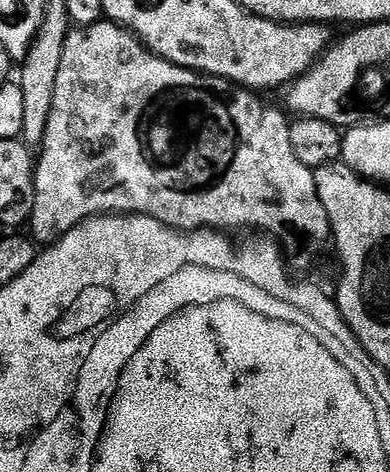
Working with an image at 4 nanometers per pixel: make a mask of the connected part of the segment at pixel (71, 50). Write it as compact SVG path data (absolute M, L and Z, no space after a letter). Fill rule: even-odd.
M104 18L98 20L95 24L90 24L84 28L76 27L74 30L67 33L65 38L65 51L61 53L61 71L57 73L57 90L53 90L53 108L49 110L49 124L45 126L45 138L41 145L41 151L38 153L39 164L34 165L35 169L35 205L31 211L29 221L30 235L34 237L40 245L50 246L64 236L69 230L73 230L78 224L82 224L84 220L90 220L93 216L105 216L108 214L134 214L136 216L148 216L157 222L161 222L170 228L178 228L179 231L189 233L196 230L231 230L227 228L256 228L256 233L266 234L270 239L278 242L281 245L281 251L290 267L307 268L319 255L323 252L323 247L328 247L331 240L331 223L325 214L325 206L321 206L321 198L317 194L317 182L312 169L306 168L301 162L297 162L297 154L293 154L293 145L289 143L289 130L291 129L291 120L278 107L270 108L267 104L262 104L258 100L254 91L238 87L231 83L230 80L222 80L219 76L205 76L195 72L191 68L182 68L173 62L169 62L165 58L161 58L157 54L153 54L148 48L143 45L136 36L131 33L128 28L122 28L120 24L112 24L110 20Z

